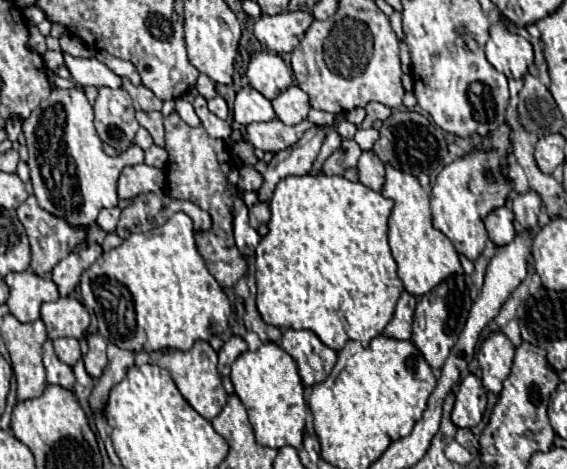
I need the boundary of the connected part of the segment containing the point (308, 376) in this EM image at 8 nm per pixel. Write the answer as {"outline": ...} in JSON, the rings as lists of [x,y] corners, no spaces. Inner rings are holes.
{"outline":[[[285,329],[283,331],[283,337],[281,337],[281,347],[295,359],[297,367],[299,367],[299,375],[303,379],[305,385],[315,385],[317,379],[315,379],[315,371],[309,367],[307,363],[307,355],[309,353],[317,353],[321,359],[323,359],[323,371],[329,373],[337,361],[337,351],[327,347],[313,331],[309,329]]]}

